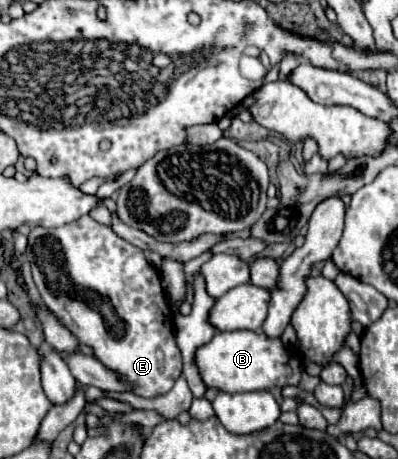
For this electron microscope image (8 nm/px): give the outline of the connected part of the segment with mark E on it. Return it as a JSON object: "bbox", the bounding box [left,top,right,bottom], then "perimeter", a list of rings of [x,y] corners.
{"bbox":[25,215,183,397],"perimeter":[[[83,215],[61,227],[35,227],[29,233],[25,255],[47,309],[77,337],[79,345],[89,345],[97,361],[101,361],[121,381],[127,381],[135,395],[157,397],[165,395],[175,385],[183,361],[171,329],[171,307],[157,269],[143,257],[141,249],[115,235],[109,227],[93,221],[89,215]]]}

